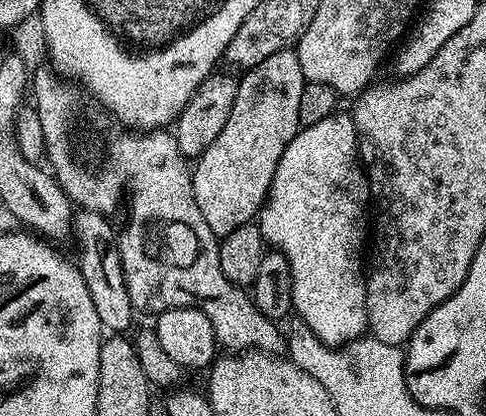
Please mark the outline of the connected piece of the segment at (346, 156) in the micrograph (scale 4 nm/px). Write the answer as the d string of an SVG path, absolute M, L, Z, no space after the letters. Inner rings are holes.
M342 112L299 128L280 155L270 196L256 218L267 246L288 259L297 320L331 347L349 345L368 329L362 248L368 245L366 204L372 198L358 156L354 118Z

